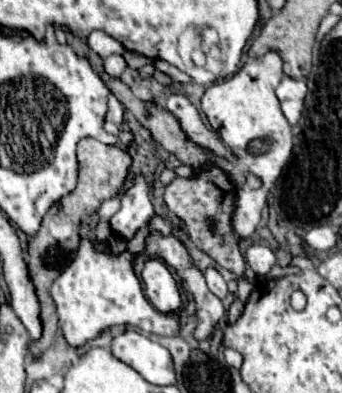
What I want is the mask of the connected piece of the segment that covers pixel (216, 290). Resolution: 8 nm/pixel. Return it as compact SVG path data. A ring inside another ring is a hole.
M208 267L204 271L204 277L206 277L206 283L208 283L208 289L218 297L218 299L224 299L228 295L228 289L226 289L226 281L224 277L214 269L214 267Z

